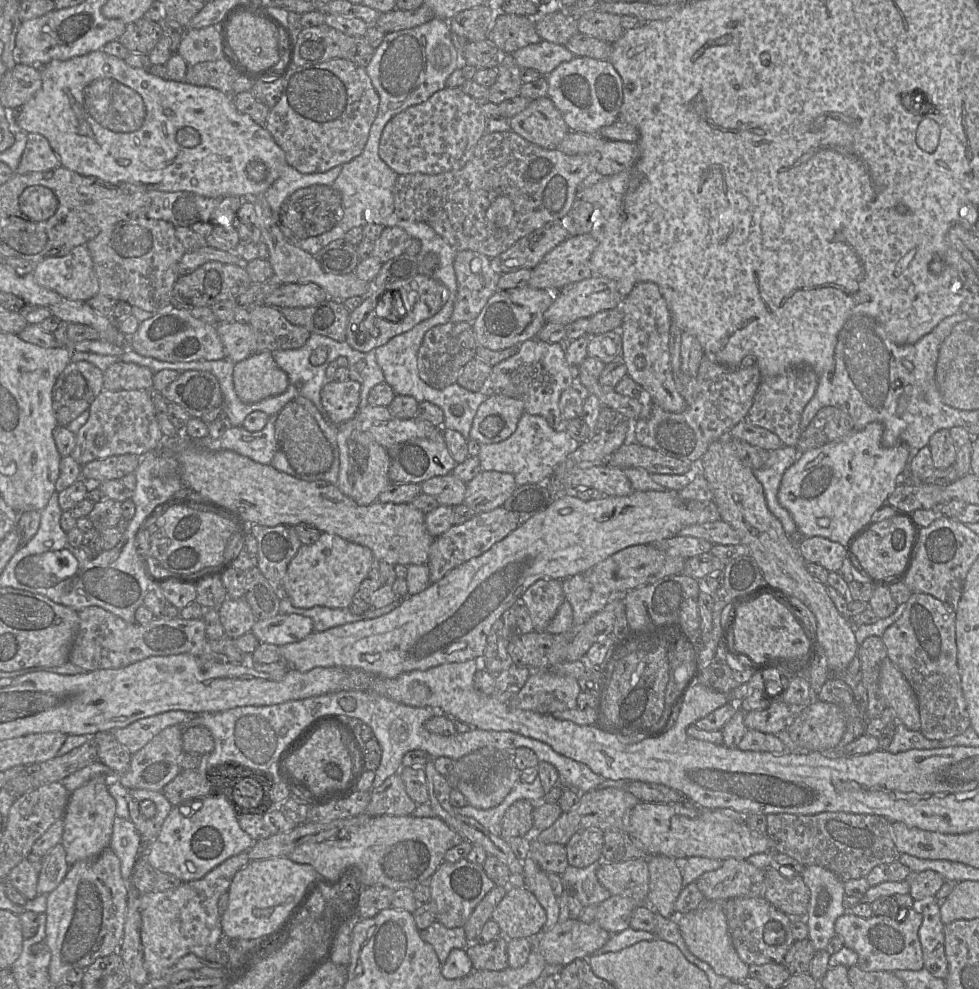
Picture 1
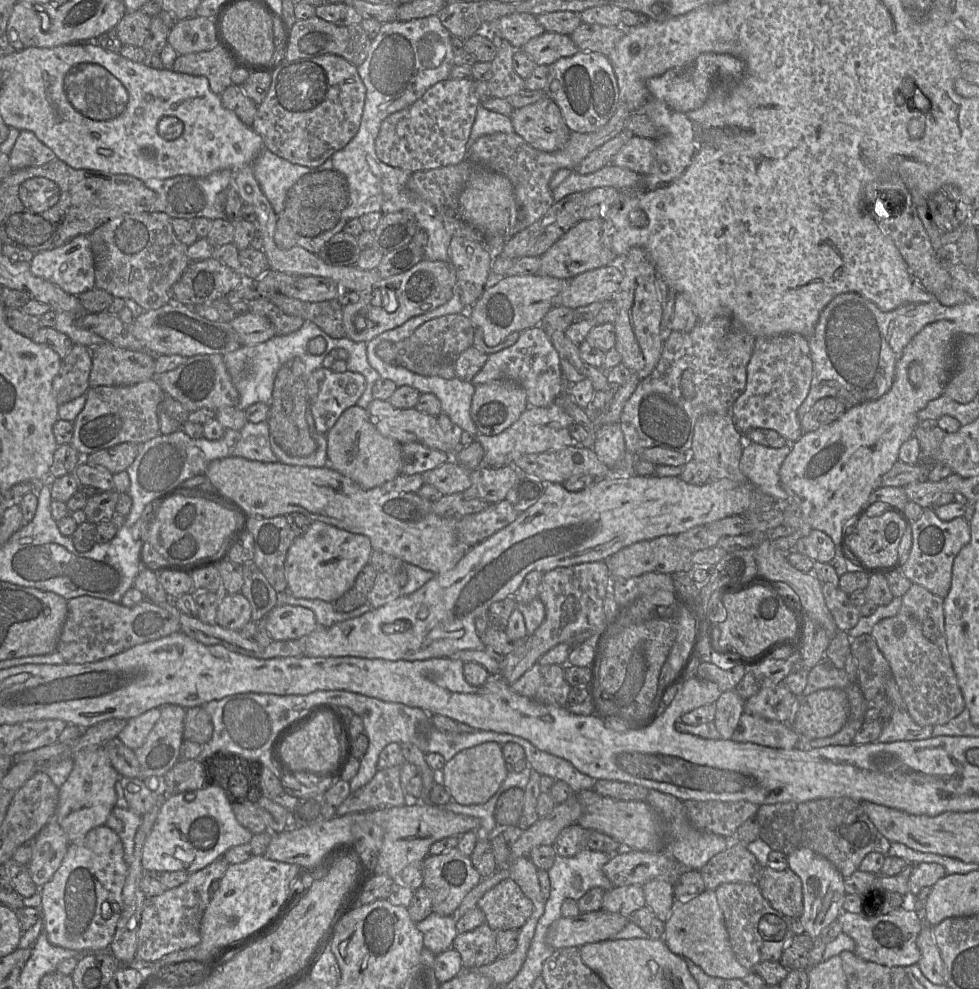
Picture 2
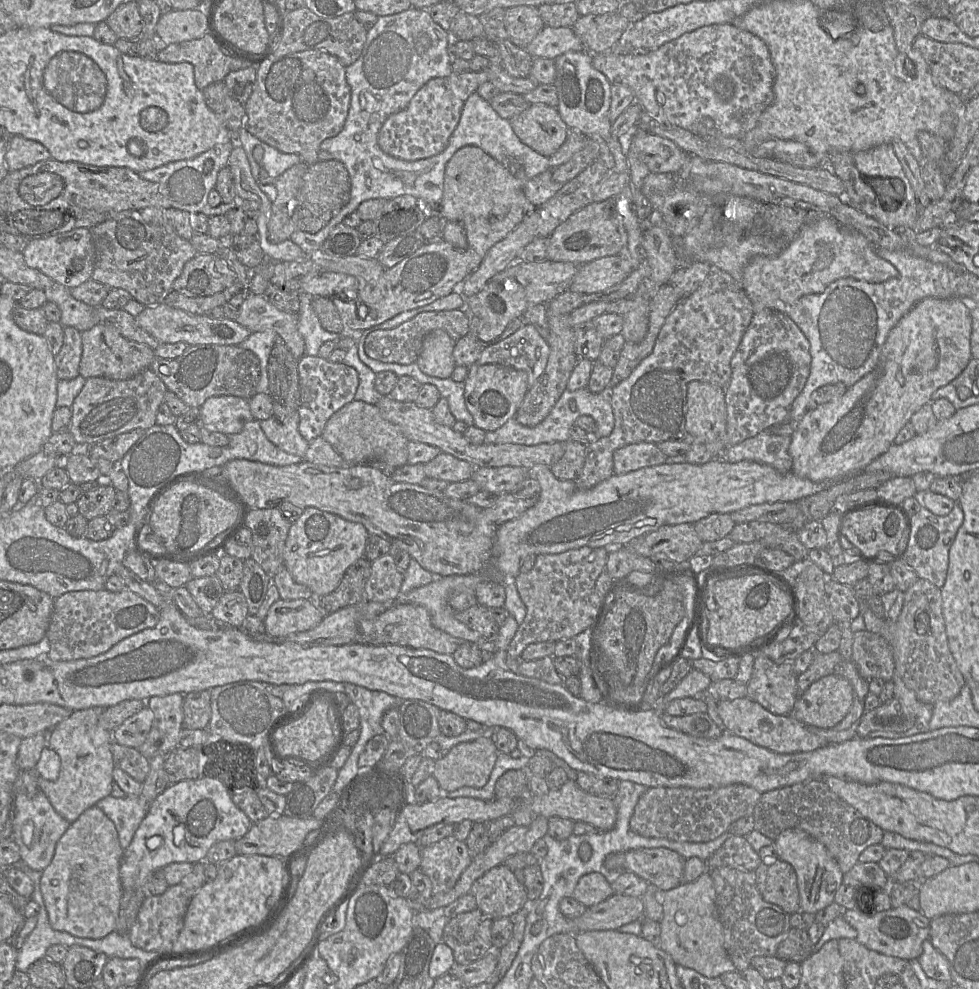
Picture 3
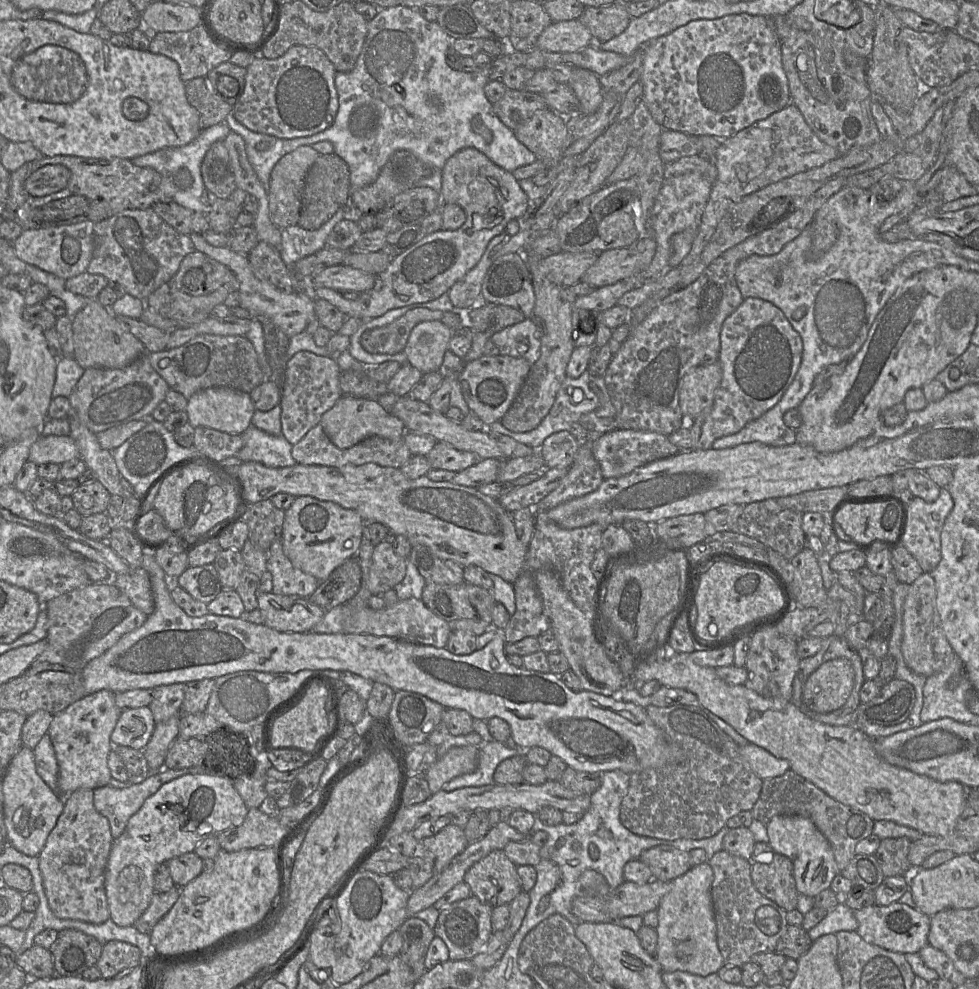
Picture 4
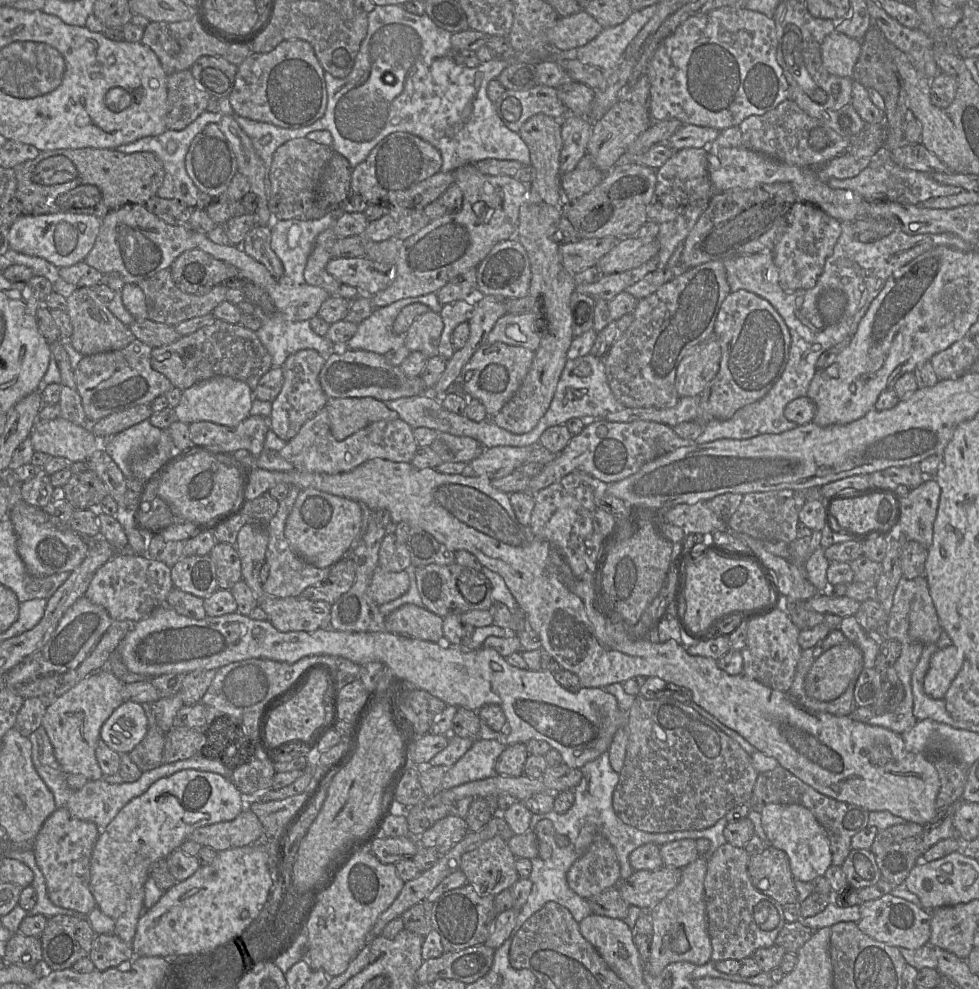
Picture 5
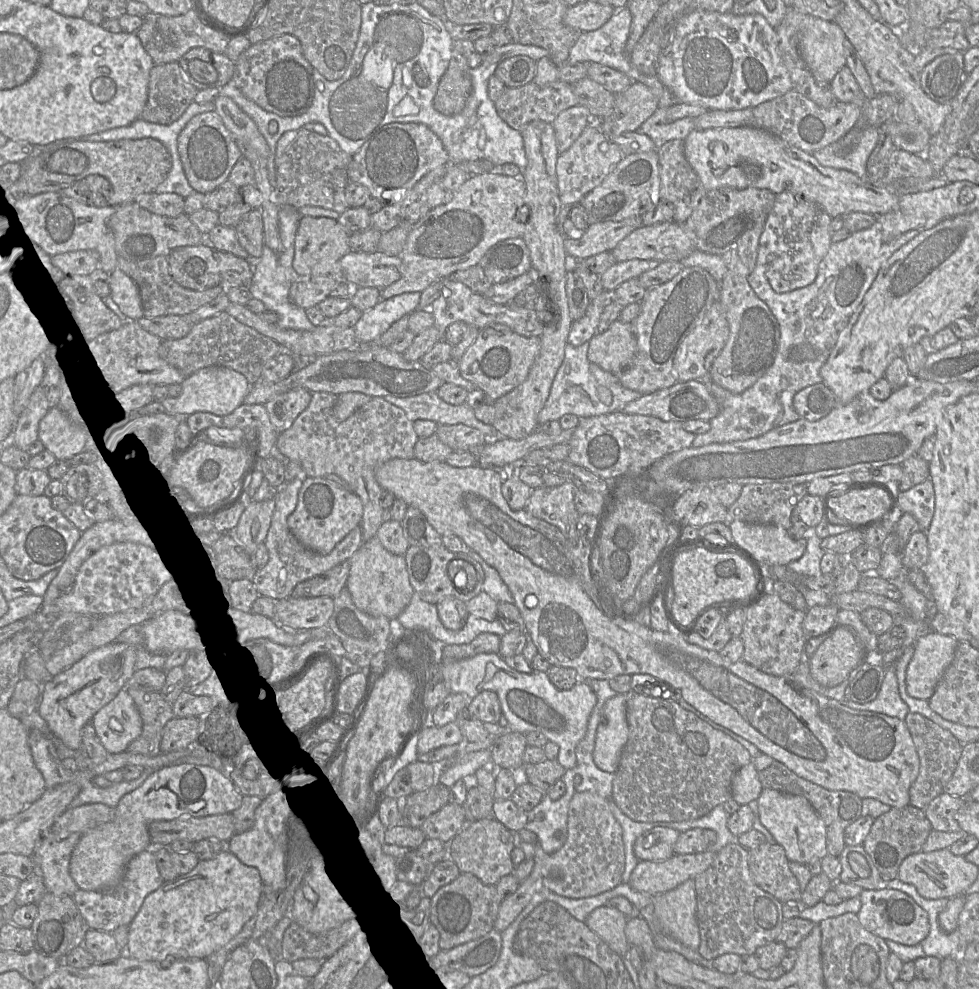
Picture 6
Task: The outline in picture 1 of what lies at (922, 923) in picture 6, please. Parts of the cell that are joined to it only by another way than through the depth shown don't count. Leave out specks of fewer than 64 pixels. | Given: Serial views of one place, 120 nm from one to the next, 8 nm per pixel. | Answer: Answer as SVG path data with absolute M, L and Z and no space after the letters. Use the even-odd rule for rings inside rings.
M920 908L908 909L901 921L889 916L862 918L850 912L845 912L835 922L835 933L844 942L844 946L858 955L858 966L867 972L897 970L921 970L924 968L922 948L918 931L922 923Z

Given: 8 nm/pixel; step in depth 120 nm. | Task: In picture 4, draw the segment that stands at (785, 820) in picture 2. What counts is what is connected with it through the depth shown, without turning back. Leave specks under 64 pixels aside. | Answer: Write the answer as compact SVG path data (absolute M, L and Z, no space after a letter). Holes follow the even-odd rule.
M792 770L782 776L763 780L759 799L751 812L753 819L765 826L775 816L797 815L811 820L830 843L840 873L855 856L857 843L873 834L874 820L868 815L834 800Z

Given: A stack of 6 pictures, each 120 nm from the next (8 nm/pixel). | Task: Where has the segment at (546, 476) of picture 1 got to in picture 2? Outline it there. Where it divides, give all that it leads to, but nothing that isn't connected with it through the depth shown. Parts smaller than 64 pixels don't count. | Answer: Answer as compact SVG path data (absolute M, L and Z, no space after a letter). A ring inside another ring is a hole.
M553 403L549 407L527 406L519 419L500 434L489 436L478 432L473 438L484 449L482 465L493 468L509 465L515 468L520 476L524 473L511 464L522 454L551 452L576 444L569 431L569 426L573 423L575 423L574 420L558 403Z

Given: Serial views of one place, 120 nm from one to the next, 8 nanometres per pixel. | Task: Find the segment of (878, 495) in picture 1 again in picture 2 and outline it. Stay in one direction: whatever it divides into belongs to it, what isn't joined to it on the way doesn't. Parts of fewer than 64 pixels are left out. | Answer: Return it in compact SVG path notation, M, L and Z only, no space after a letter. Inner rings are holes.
M938 320L926 325L918 334L914 336L914 338L904 349L896 364L893 384L885 395L879 399L849 407L845 413L833 423L820 427L813 432L804 433L799 440L792 443L792 450L783 462L780 469L780 479L783 488L789 496L789 500L799 503L804 514L808 515L808 521L812 529L820 530L826 533L833 540L835 545L843 544L846 527L848 527L850 531L850 527L854 522L858 521L863 514L867 515L866 509L869 496L873 491L880 487L882 476L887 473L899 460L899 450L901 445L913 435L918 424L918 413L924 409L931 400L942 395L950 378L951 372L954 369L955 346L959 336L960 334L957 332L956 326L949 320Z

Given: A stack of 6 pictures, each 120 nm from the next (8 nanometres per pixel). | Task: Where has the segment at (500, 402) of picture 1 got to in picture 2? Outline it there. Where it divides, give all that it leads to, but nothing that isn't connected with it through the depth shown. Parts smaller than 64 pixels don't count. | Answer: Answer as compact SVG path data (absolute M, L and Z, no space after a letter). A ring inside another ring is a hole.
M500 379L475 386L471 417L478 431L494 436L516 422L528 406L526 390Z

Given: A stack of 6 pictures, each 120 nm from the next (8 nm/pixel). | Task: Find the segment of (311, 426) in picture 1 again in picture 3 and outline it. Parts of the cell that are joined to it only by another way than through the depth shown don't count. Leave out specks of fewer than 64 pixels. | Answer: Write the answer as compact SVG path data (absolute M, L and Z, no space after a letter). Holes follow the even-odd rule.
M278 335L268 359L268 394L273 403L273 416L260 421L266 437L281 450L304 458L309 442L299 432L299 374L298 360L294 358L285 341Z

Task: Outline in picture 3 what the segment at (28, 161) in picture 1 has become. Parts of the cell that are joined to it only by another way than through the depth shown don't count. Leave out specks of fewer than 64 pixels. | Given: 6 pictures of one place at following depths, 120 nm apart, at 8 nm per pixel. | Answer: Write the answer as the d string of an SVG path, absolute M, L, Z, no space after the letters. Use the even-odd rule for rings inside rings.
M19 135L9 137L9 147L5 154L9 171L20 170L50 158L50 152L40 142Z

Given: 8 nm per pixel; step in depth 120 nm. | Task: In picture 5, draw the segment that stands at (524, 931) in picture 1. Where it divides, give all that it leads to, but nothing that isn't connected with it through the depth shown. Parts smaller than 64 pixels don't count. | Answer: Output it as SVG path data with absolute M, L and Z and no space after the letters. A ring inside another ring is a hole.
M495 836L465 853L460 870L481 895L495 897L503 890L511 889L519 879L516 859L508 841Z

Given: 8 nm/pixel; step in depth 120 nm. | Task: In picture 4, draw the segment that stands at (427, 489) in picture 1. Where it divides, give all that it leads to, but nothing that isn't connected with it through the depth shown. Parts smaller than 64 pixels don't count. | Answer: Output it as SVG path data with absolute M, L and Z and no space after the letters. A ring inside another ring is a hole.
M437 442L427 455L432 469L461 472L476 464L480 457L473 452L460 451L446 442Z

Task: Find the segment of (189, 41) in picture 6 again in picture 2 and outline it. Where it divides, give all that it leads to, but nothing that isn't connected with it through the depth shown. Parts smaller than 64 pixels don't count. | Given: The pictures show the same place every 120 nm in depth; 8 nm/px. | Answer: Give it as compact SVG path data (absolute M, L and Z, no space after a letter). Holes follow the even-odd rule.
M217 45L209 51L178 55L172 70L206 77L211 90L219 96L233 84L234 67L224 50Z

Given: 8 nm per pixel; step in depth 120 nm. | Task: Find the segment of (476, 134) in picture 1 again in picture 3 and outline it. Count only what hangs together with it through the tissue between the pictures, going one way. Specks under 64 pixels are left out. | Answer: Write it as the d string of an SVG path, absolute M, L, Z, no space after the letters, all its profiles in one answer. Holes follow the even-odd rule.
M490 67L480 72L453 72L447 77L429 80L404 109L390 115L384 122L377 139L380 149L387 155L405 161L426 159L441 153L448 146L459 123L466 100L489 80Z

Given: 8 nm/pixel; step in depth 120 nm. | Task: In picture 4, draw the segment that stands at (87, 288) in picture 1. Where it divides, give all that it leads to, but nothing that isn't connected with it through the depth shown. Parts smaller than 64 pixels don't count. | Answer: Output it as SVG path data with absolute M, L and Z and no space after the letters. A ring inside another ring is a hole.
M83 221L50 228L26 229L13 242L13 247L22 261L67 280L87 271L93 256L94 225L92 221Z

